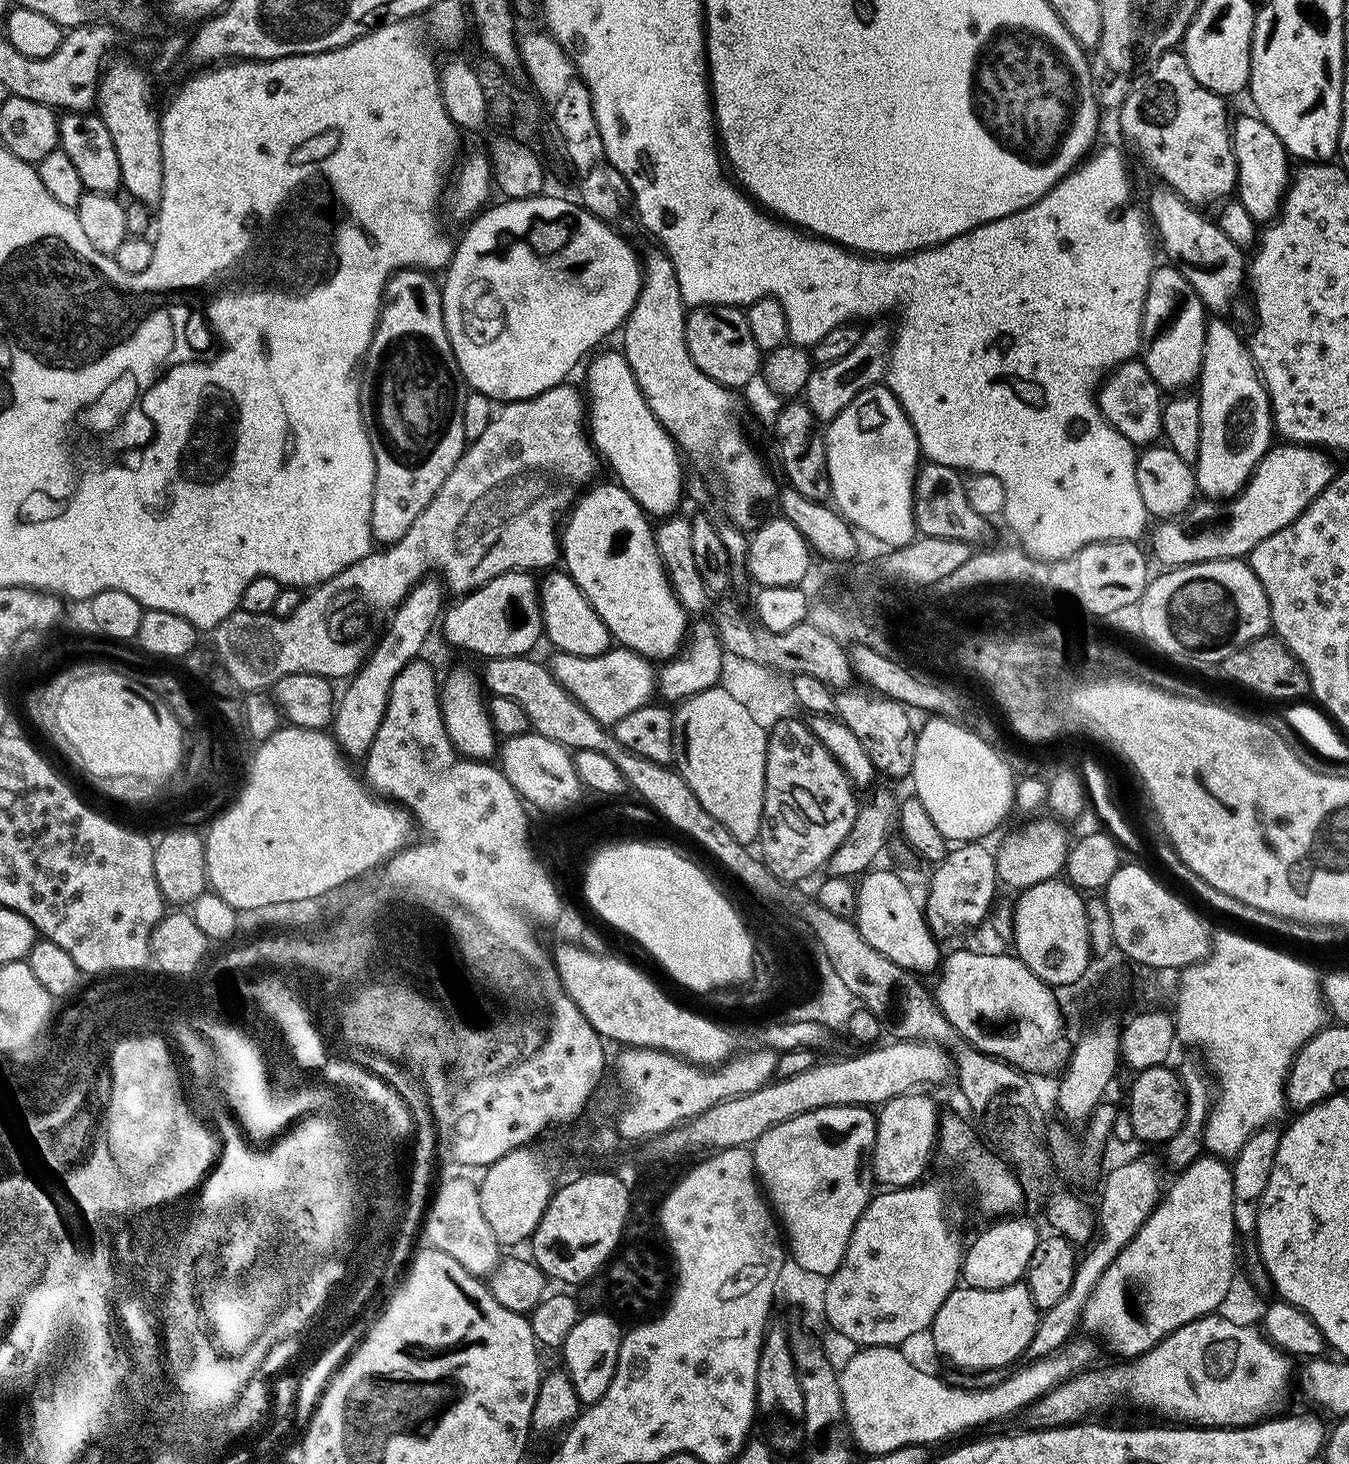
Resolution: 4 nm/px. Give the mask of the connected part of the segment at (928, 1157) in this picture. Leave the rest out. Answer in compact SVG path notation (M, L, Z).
M916 1090L911 1094L896 1096L885 1104L879 1105L876 1117L876 1141L872 1147L870 1167L877 1185L885 1189L910 1188L913 1184L925 1179L924 1171L932 1160L932 1152L938 1148L938 1129L942 1119L942 1112L936 1109L936 1104L928 1096L923 1096L923 1091Z

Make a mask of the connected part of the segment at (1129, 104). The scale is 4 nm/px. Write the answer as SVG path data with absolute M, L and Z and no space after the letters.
M1173 50L1165 56L1159 56L1147 69L1143 79L1123 99L1120 128L1124 131L1125 138L1132 140L1137 154L1144 159L1145 166L1160 179L1157 181L1163 182L1193 206L1205 206L1211 200L1233 195L1236 187L1236 159L1232 149L1230 115L1228 116L1228 108L1224 105L1227 104L1225 97L1206 90L1206 86L1202 86L1198 78L1190 74L1190 66L1186 66L1183 54Z

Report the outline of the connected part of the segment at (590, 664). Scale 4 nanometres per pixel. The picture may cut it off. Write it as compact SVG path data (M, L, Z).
M612 646L597 656L575 656L562 651L557 651L555 655L550 661L552 676L573 699L605 726L614 726L626 718L626 714L649 703L657 691L658 672L653 661L631 652L629 648Z

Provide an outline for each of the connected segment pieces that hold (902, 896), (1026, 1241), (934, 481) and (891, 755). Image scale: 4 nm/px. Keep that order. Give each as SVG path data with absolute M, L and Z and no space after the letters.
M879 868L863 873L856 884L854 923L857 930L874 950L908 972L935 973L941 965L942 951L928 926L921 901L916 901L915 894L898 873Z
M1008 1214L1003 1218L996 1218L991 1221L989 1228L984 1228L972 1240L972 1245L967 1245L964 1258L961 1261L961 1281L967 1288L972 1289L1004 1289L1006 1286L1019 1283L1024 1276L1026 1266L1030 1262L1030 1254L1034 1254L1034 1246L1038 1239L1038 1231L1021 1214Z
M925 463L916 473L916 527L919 535L940 539L975 542L988 532L989 517L974 512L964 489L964 480L957 469L941 464Z
M840 690L835 693L835 715L850 730L854 730L858 742L870 754L872 765L877 773L883 776L911 777L914 766L914 750L916 749L917 729L912 729L909 709L897 700L891 700L871 691L854 692L855 690Z

